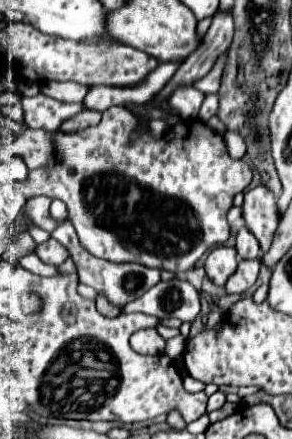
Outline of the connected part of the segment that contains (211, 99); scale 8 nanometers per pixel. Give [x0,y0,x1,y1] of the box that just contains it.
[200,94,218,122]

